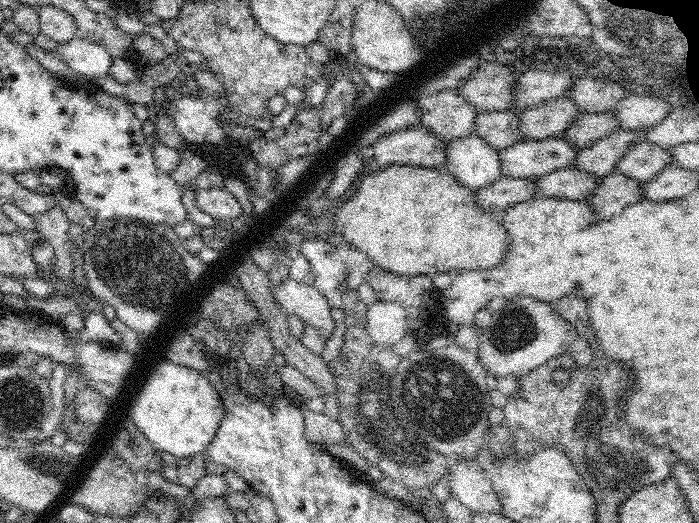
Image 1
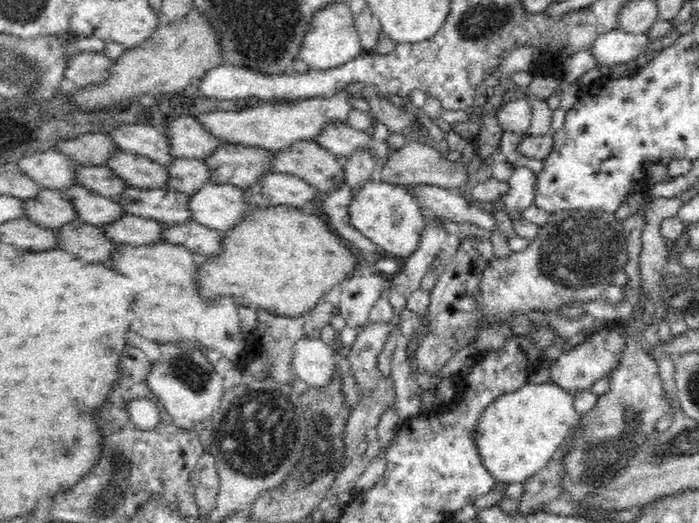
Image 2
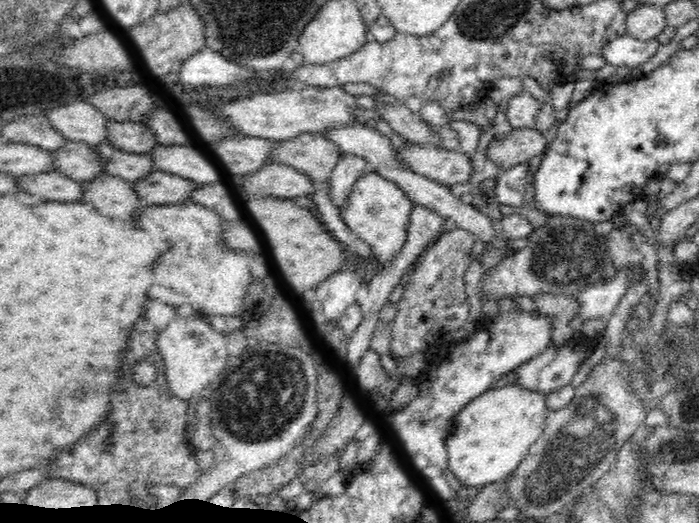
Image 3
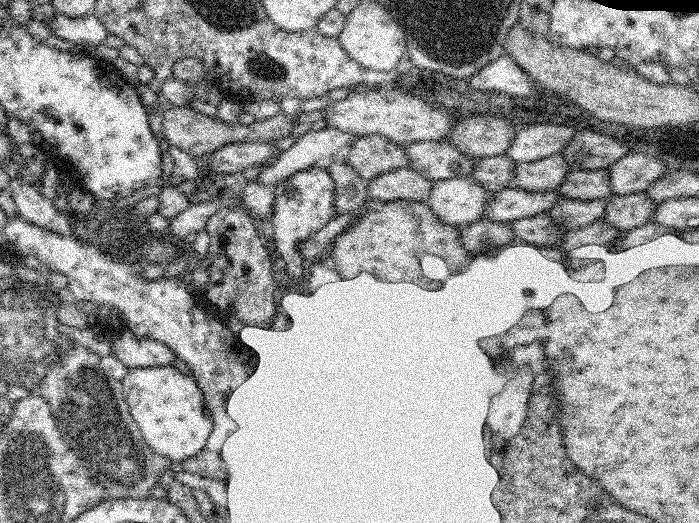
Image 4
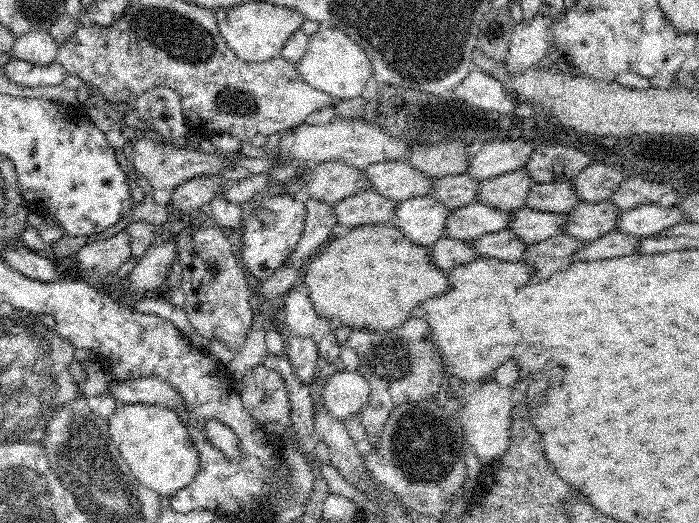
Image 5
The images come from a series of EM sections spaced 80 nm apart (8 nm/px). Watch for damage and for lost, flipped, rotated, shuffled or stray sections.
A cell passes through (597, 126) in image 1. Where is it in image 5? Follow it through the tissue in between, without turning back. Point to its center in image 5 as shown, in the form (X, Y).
(559, 197)

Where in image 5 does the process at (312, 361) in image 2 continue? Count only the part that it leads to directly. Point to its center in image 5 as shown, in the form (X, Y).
(344, 392)

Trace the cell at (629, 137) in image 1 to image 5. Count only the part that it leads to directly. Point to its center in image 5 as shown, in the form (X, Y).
(528, 226)

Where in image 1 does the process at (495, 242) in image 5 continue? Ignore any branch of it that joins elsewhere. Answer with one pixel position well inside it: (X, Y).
(572, 184)

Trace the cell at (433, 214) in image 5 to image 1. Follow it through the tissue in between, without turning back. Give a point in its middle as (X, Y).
(472, 162)

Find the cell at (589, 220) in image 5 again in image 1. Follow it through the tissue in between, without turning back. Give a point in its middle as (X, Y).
(644, 159)

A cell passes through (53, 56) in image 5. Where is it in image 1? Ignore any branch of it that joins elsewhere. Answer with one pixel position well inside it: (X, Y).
(54, 23)

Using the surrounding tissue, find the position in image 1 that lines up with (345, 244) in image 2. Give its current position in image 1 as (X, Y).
(333, 206)

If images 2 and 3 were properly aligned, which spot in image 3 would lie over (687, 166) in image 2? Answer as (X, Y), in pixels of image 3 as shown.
(685, 173)

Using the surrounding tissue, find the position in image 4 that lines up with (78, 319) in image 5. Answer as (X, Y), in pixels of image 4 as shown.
(99, 277)

